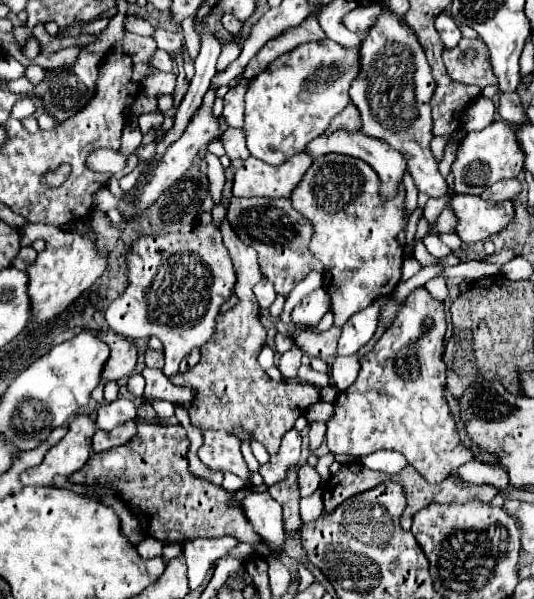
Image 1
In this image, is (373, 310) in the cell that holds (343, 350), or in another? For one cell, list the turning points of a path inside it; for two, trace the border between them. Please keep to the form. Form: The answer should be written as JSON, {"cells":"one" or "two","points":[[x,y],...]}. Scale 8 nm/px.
{"cells":"one","points":[[354,341]]}

